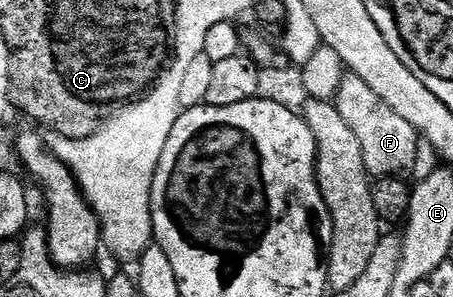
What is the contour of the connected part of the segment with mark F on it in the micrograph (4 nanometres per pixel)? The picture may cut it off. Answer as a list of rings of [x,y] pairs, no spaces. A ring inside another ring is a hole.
[[[346,73],[340,81],[338,94],[332,100],[338,108],[340,117],[348,124],[348,129],[356,133],[356,141],[360,141],[360,149],[364,153],[366,172],[375,180],[384,178],[406,177],[411,174],[416,164],[420,136],[400,113],[388,109],[384,101],[360,77]]]

